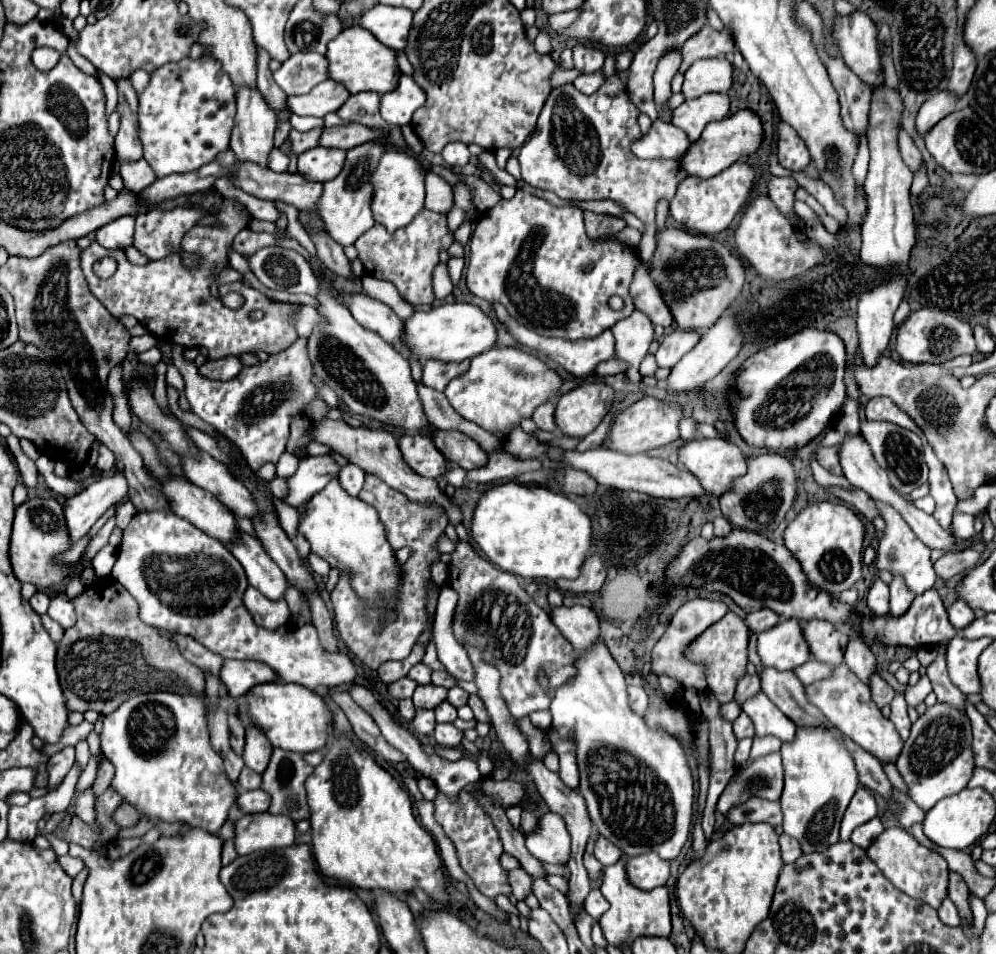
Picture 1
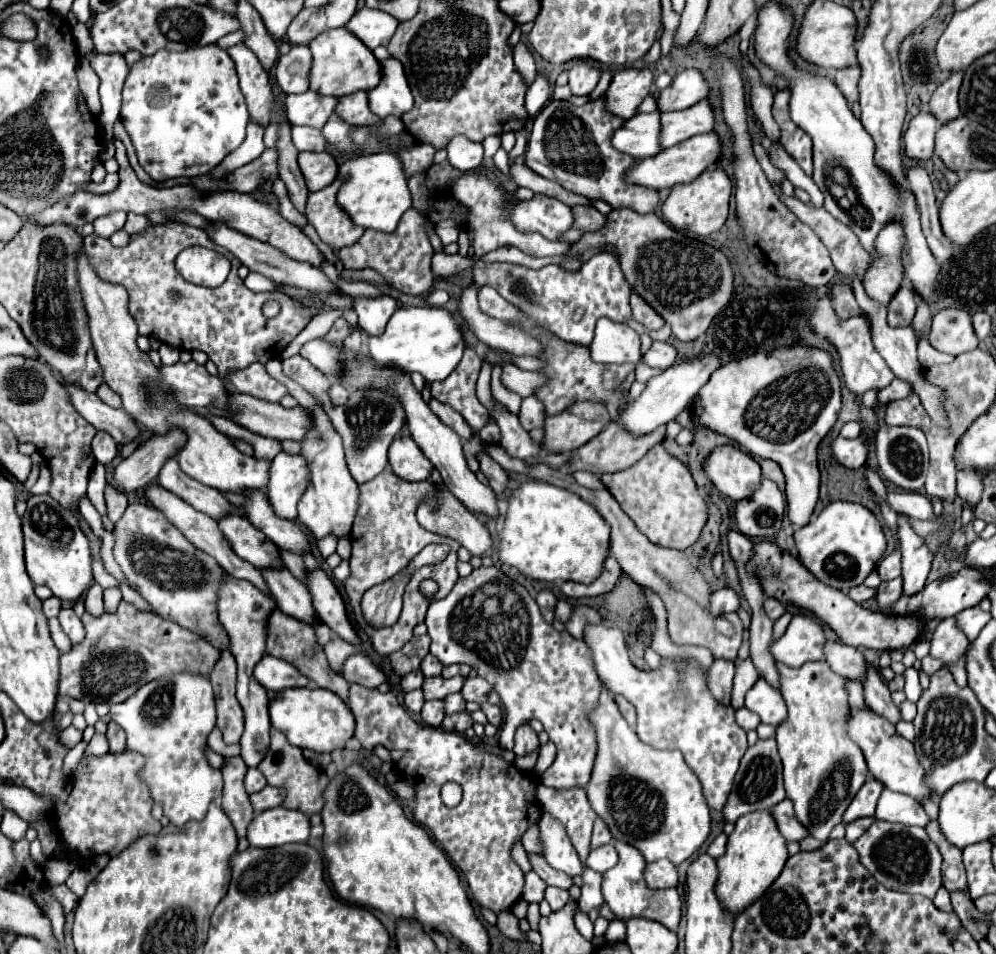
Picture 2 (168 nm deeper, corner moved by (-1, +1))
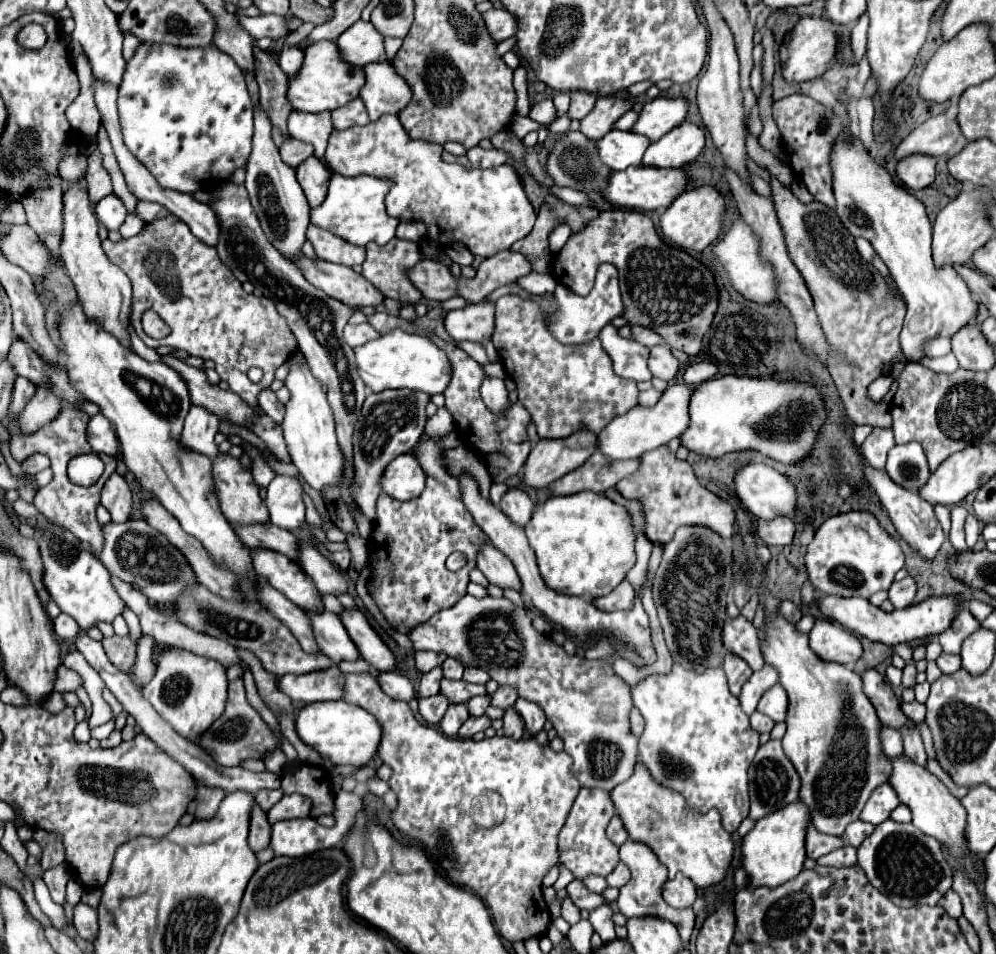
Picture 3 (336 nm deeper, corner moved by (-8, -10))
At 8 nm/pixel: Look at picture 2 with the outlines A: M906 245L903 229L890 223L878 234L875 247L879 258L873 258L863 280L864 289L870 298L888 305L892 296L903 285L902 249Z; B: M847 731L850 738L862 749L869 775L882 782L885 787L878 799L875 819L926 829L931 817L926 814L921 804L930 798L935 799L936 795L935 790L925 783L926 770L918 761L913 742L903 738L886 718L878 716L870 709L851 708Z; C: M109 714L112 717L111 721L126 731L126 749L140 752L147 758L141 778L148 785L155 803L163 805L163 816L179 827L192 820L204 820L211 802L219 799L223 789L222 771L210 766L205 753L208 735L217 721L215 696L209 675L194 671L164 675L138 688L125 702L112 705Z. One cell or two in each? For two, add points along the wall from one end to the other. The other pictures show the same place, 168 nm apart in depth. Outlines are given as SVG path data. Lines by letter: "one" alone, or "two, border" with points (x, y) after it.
A: one
B: two, border (885, 788), (904, 793), (920, 805)
C: one

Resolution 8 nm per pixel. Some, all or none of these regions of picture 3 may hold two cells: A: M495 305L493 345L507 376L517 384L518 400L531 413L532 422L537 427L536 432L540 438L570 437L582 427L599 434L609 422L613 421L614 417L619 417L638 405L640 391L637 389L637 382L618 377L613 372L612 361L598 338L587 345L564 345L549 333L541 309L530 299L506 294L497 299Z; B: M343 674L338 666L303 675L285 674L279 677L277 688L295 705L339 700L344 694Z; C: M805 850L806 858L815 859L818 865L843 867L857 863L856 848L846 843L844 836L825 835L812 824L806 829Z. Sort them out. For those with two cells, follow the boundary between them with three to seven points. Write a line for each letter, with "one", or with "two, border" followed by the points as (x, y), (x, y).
A: one
B: one
C: two, border (845, 842), (831, 852), (815, 859)

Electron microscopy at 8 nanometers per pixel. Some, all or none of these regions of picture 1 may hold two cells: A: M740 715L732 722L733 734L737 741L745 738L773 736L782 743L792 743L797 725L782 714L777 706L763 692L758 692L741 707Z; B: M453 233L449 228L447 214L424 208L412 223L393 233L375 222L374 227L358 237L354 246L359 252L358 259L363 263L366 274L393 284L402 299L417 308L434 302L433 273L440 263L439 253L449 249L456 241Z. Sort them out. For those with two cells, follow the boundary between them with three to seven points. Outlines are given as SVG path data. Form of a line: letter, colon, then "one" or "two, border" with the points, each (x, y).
A: two, border (742, 709), (752, 723), (754, 736)
B: one

